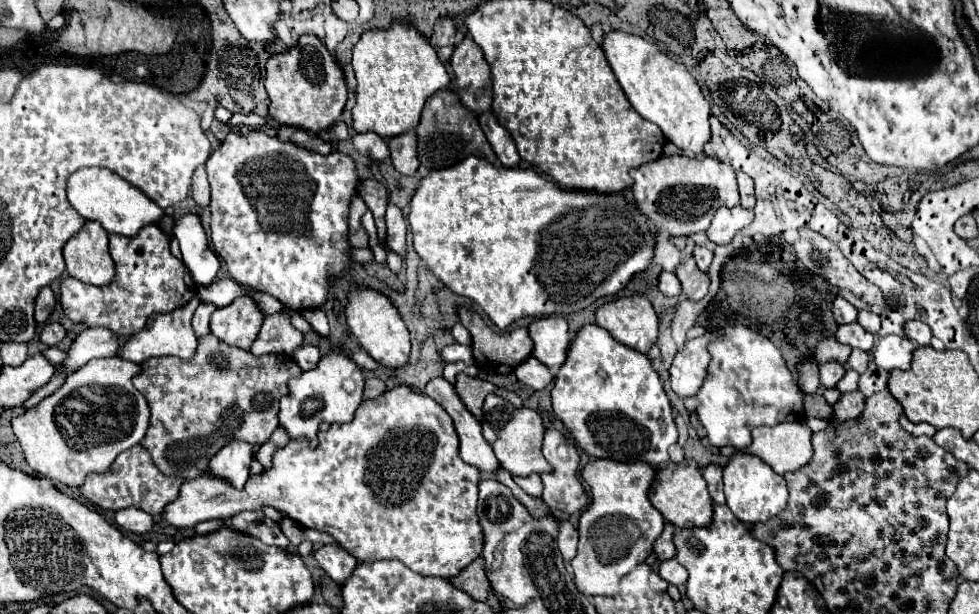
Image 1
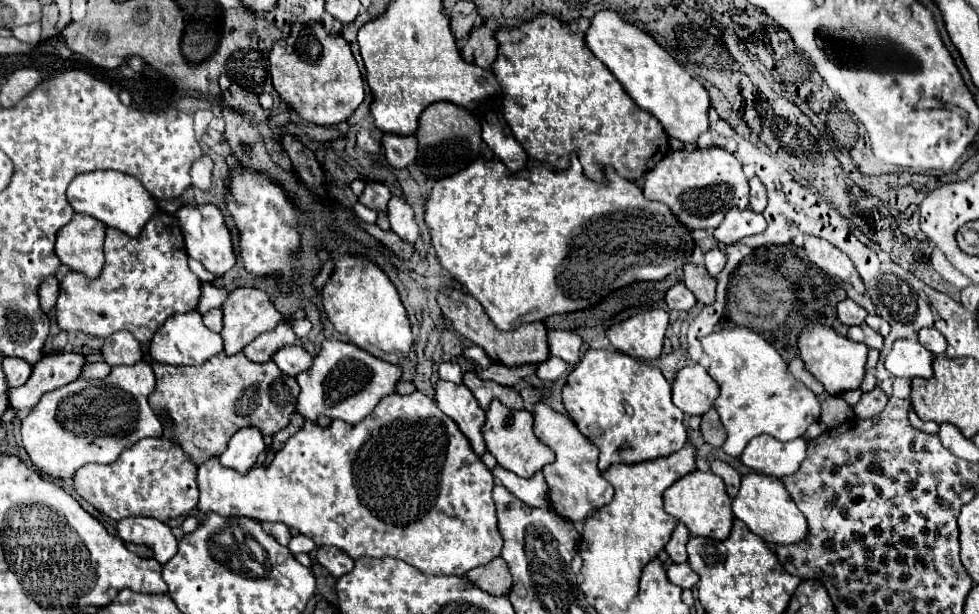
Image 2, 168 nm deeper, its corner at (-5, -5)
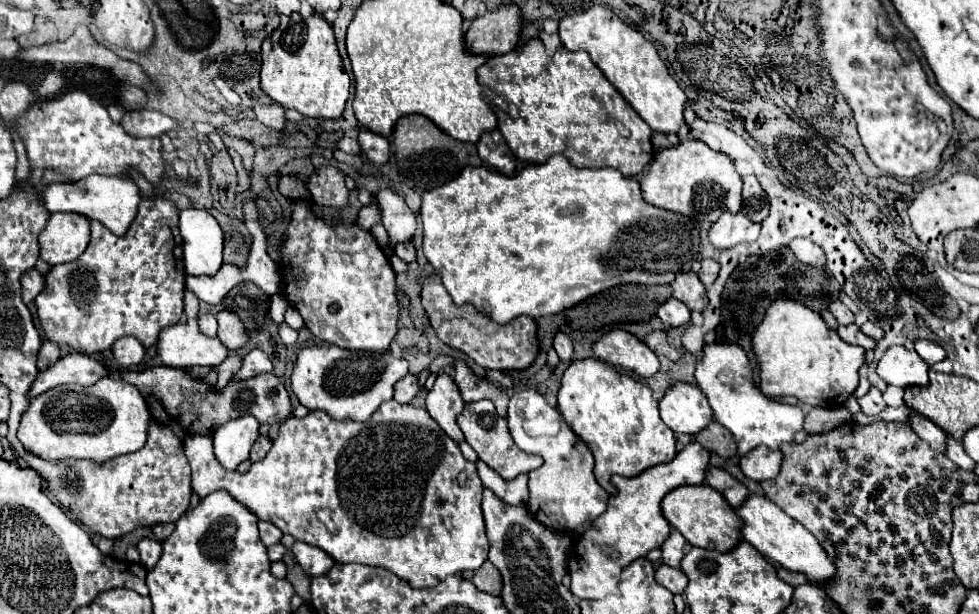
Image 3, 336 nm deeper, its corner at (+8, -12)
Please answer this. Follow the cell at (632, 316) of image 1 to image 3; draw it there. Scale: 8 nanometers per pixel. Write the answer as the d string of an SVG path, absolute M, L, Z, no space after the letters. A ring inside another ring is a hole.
M613 329L593 343L593 353L597 359L635 371L639 377L651 377L659 371L659 361L655 353L635 335L623 329Z

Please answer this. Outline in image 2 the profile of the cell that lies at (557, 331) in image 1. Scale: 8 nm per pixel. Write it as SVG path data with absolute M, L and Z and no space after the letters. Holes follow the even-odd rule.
M552 330L552 332L548 334L548 346L550 346L550 354L552 354L552 356L558 356L558 358L566 360L570 366L576 366L576 364L578 364L582 338L576 336L574 332Z

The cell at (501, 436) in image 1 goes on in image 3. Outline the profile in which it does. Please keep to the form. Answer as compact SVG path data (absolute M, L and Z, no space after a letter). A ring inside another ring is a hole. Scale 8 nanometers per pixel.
M473 401L473 403L467 403L461 417L457 419L459 421L459 427L465 435L465 441L475 449L475 453L479 455L481 461L485 461L491 469L495 469L505 481L511 481L515 479L517 475L521 473L529 473L537 467L541 467L543 459L539 455L529 455L529 453L523 453L515 441L511 439L511 433L509 433L509 427L507 427L507 419L499 417L493 403L489 401Z

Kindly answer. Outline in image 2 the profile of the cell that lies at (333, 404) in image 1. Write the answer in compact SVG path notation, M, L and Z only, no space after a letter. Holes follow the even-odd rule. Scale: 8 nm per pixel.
M324 340L320 352L312 360L312 366L296 376L302 388L296 410L314 422L320 414L324 414L328 418L340 418L348 424L356 424L364 420L384 396L396 392L400 378L402 368L398 364L394 366L386 360L380 360L350 342Z

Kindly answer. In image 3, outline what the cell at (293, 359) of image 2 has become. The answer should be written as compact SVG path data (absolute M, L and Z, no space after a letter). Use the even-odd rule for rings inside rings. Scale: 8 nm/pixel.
M253 349L245 359L243 359L243 367L239 369L239 373L233 377L233 379L249 379L253 375L259 375L259 373L271 373L273 371L273 363L271 359L259 351L259 349Z

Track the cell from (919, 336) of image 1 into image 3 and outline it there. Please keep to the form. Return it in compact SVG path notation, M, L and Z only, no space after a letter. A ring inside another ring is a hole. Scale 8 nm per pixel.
M917 339L917 341L915 341L915 351L917 351L929 365L945 359L943 347L937 345L937 343L933 343L933 341L927 341L927 339Z

